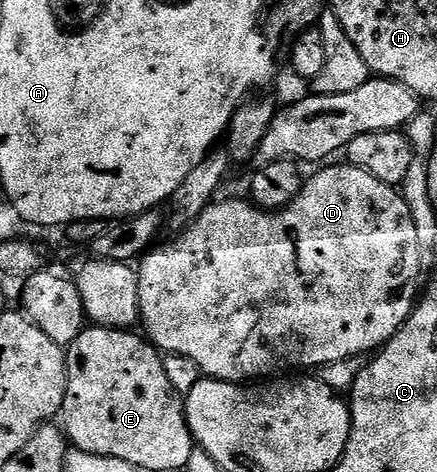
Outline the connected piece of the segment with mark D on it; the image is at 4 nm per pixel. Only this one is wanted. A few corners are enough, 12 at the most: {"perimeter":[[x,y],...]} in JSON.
{"perimeter":[[324,166],[137,263],[146,338],[241,384],[374,353],[421,291],[396,188]]}

